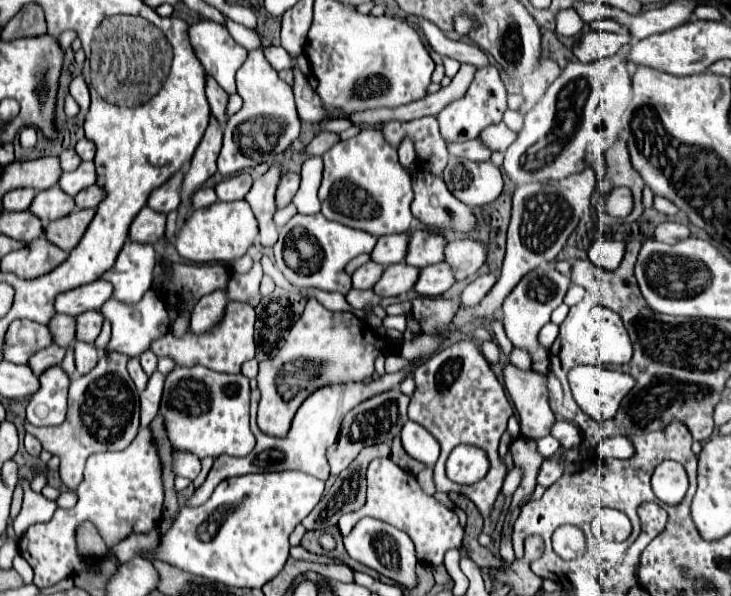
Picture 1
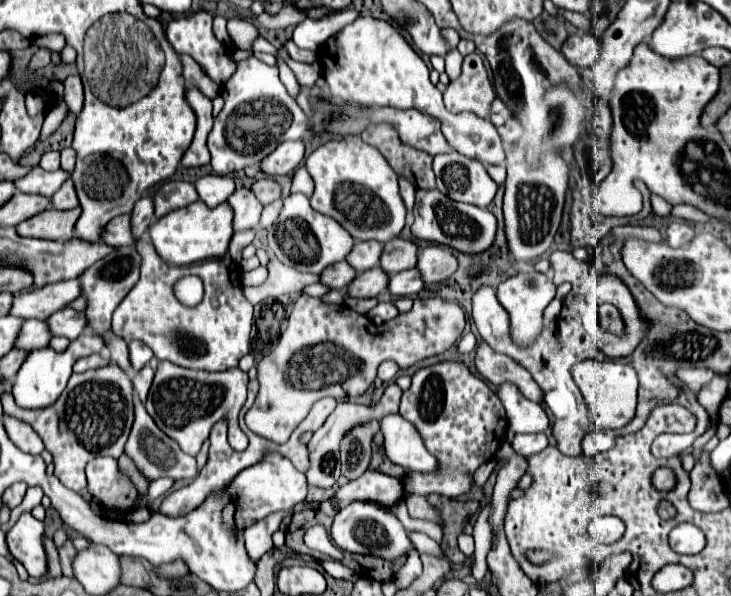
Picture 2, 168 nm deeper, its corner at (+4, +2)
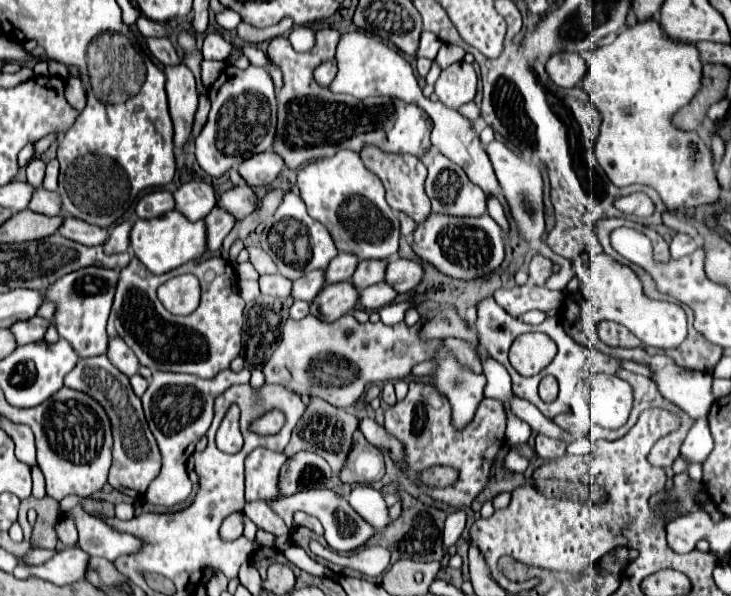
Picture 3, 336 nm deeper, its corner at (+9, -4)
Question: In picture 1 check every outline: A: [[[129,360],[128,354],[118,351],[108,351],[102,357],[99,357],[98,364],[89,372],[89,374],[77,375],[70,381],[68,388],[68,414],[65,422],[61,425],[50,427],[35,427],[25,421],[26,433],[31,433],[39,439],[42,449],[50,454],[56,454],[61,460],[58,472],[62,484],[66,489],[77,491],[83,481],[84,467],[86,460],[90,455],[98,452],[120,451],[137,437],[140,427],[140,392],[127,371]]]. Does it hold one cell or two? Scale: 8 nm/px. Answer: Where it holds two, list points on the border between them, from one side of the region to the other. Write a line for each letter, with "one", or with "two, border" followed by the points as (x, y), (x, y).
A: one

